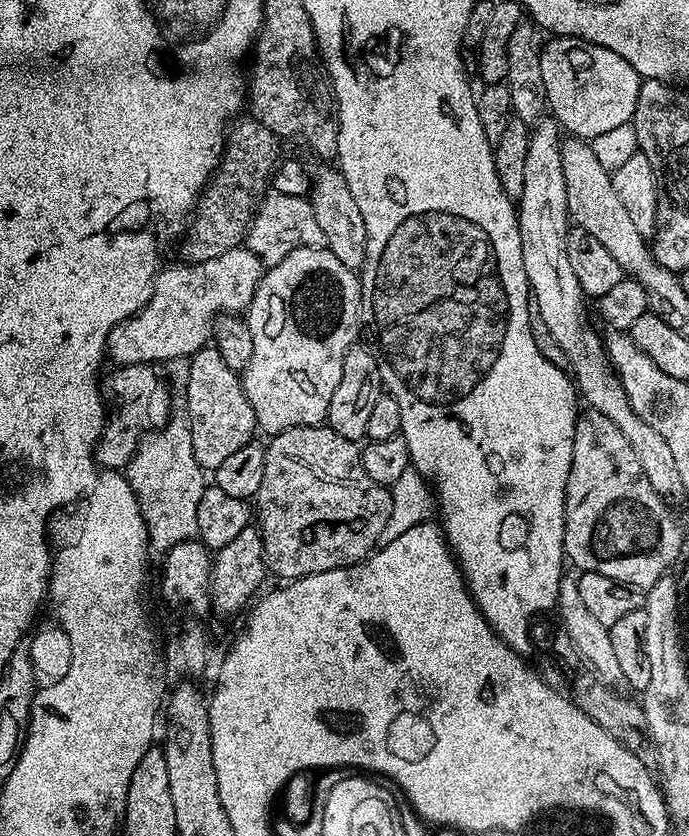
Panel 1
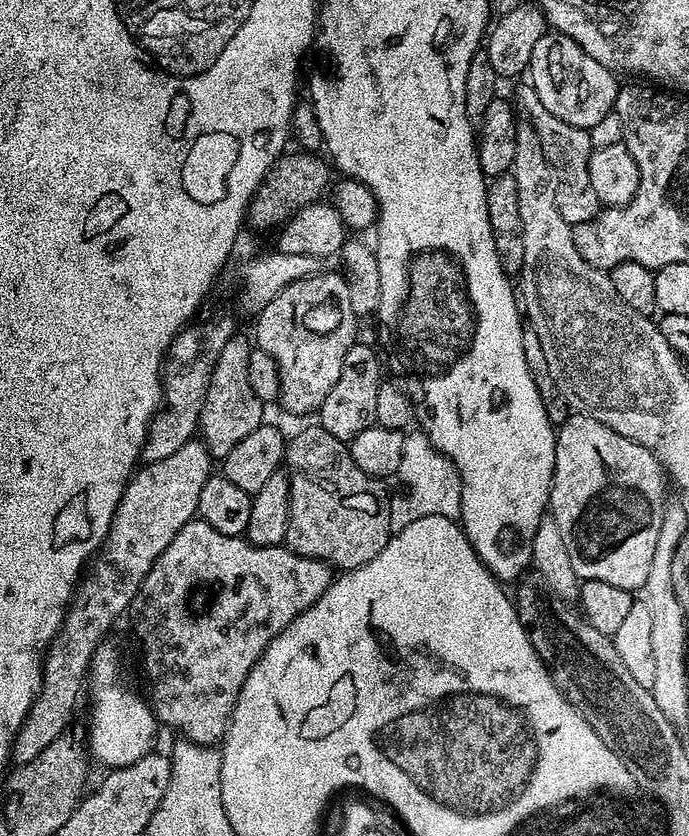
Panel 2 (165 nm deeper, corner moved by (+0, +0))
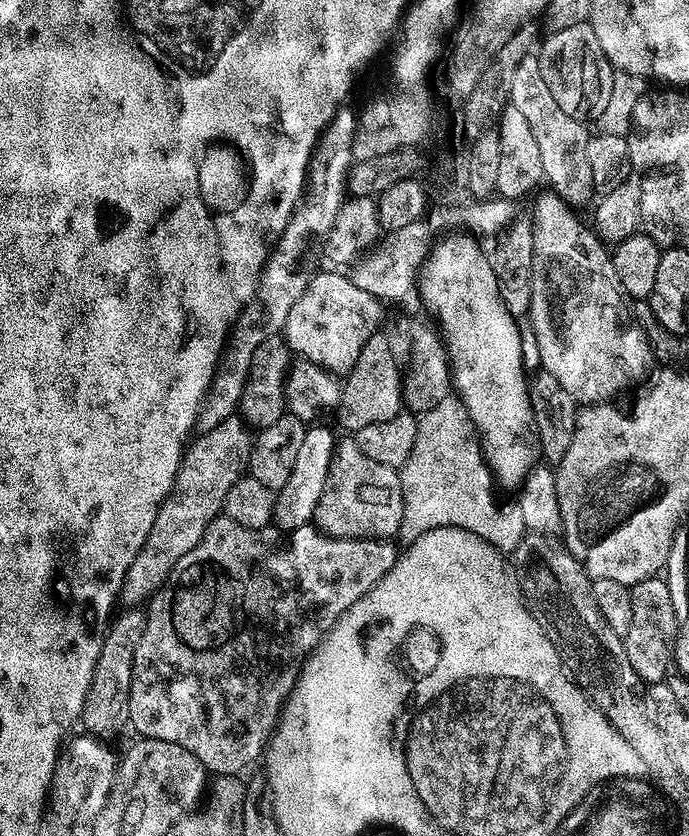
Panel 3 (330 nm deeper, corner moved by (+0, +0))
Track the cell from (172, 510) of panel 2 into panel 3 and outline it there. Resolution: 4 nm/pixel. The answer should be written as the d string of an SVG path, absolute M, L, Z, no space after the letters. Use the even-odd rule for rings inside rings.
M236 414L230 416L213 423L216 424L213 428L206 429L200 437L197 435L185 447L172 491L160 503L158 518L154 518L154 526L150 526L150 534L142 550L138 550L124 579L124 587L120 589L119 599L125 600L125 605L139 605L159 590L166 582L170 570L174 570L174 562L178 562L182 554L190 554L190 550L198 546L211 520L221 515L226 494L230 494L230 486L234 486L234 482L242 475L240 444L247 445L250 440L243 419Z

